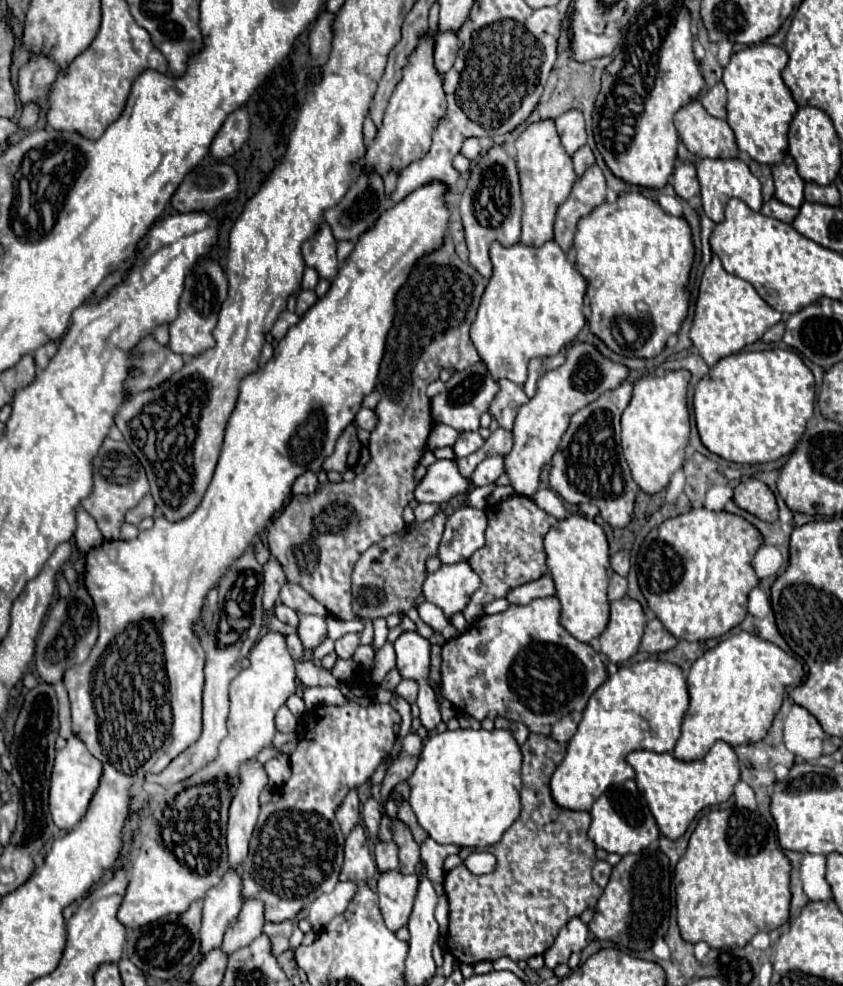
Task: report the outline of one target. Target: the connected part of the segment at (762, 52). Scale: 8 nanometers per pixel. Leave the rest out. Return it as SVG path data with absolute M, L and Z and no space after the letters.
M755 44L755 46L747 46L747 48L735 52L731 56L731 62L723 70L723 84L727 88L727 122L729 122L731 130L735 132L737 148L741 152L749 154L751 160L755 160L759 164L767 164L767 166L775 166L777 162L781 162L785 158L787 130L797 112L795 100L791 98L791 92L787 90L787 86L781 80L781 72L783 72L785 64L787 64L787 52L783 48L771 46L771 44Z

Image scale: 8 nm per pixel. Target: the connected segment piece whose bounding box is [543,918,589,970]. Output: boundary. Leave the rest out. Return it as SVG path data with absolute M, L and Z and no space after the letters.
M571 918L555 938L553 946L543 954L545 956L545 966L549 970L555 970L559 964L567 964L571 952L583 950L587 946L589 930L579 918Z

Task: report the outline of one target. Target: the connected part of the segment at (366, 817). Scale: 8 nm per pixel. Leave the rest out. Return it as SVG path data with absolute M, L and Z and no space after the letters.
M369 796L369 798L365 800L365 804L363 804L361 814L363 814L363 822L365 822L365 826L367 826L369 834L371 834L371 838L375 838L377 828L379 828L379 822L381 822L381 812L379 812L379 802L377 802L377 798Z

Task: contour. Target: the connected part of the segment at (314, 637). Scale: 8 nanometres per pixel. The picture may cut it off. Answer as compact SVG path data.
M313 614L311 616L301 616L299 626L297 626L297 636L299 636L305 650L317 648L327 638L325 618L313 616Z

